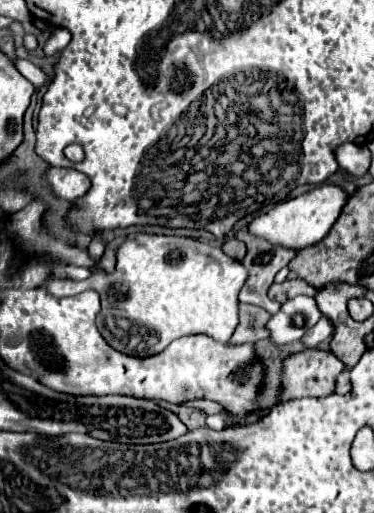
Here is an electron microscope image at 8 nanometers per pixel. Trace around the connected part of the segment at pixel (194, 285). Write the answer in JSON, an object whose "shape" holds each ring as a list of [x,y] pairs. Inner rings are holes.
{"shape":[[[137,233],[129,235],[115,251],[117,255],[117,267],[115,273],[95,273],[95,259],[89,257],[87,249],[73,247],[61,239],[53,239],[59,243],[57,253],[65,255],[71,259],[71,263],[79,263],[89,267],[93,273],[85,281],[77,281],[73,289],[73,281],[51,281],[49,291],[55,297],[69,297],[75,293],[81,293],[85,289],[95,289],[101,295],[101,311],[97,317],[97,329],[103,335],[103,339],[117,351],[133,357],[149,357],[161,353],[171,341],[185,337],[185,335],[211,335],[215,341],[227,343],[229,337],[233,335],[235,327],[239,325],[239,291],[247,281],[247,269],[227,257],[221,247],[209,245],[197,239],[189,237],[169,237],[169,235],[147,235],[147,233]]]}

